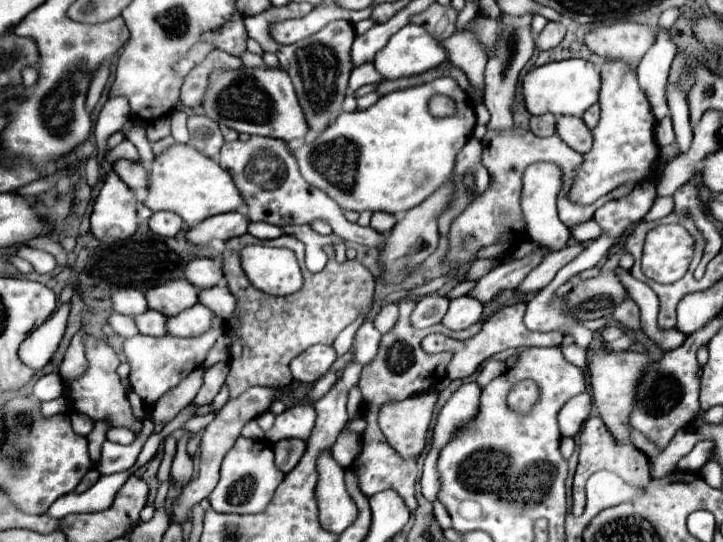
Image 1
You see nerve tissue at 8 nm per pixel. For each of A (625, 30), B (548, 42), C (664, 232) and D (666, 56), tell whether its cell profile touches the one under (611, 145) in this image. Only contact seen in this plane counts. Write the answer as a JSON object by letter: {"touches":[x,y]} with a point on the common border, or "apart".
{"A":{"touches":[623,61]},"B":"apart","C":"apart","D":{"touches":[645,95]}}

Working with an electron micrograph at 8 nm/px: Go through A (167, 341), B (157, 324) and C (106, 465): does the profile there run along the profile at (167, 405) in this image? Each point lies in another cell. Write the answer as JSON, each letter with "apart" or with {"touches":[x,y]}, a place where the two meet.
{"A":{"touches":[174,386]},"B":"apart","C":{"touches":[151,417]}}

